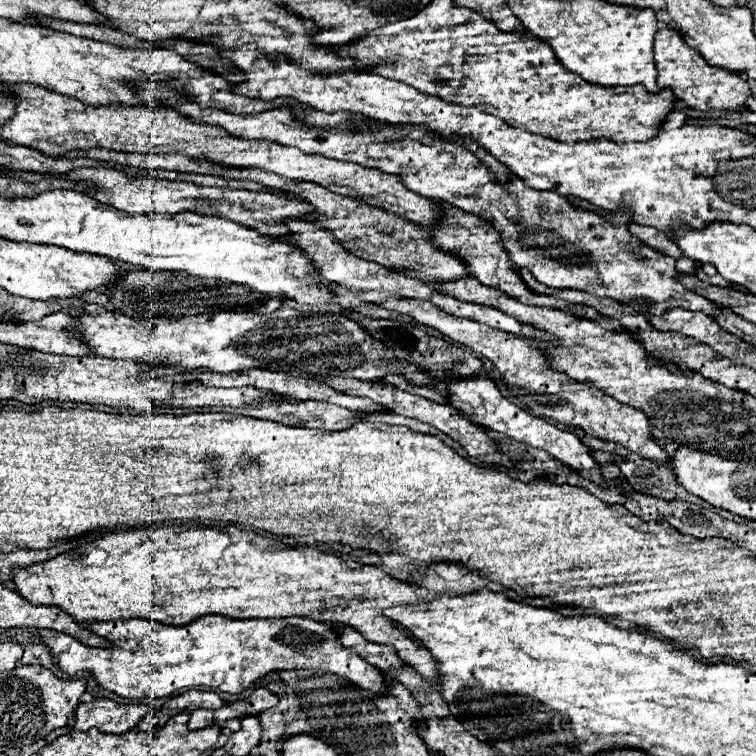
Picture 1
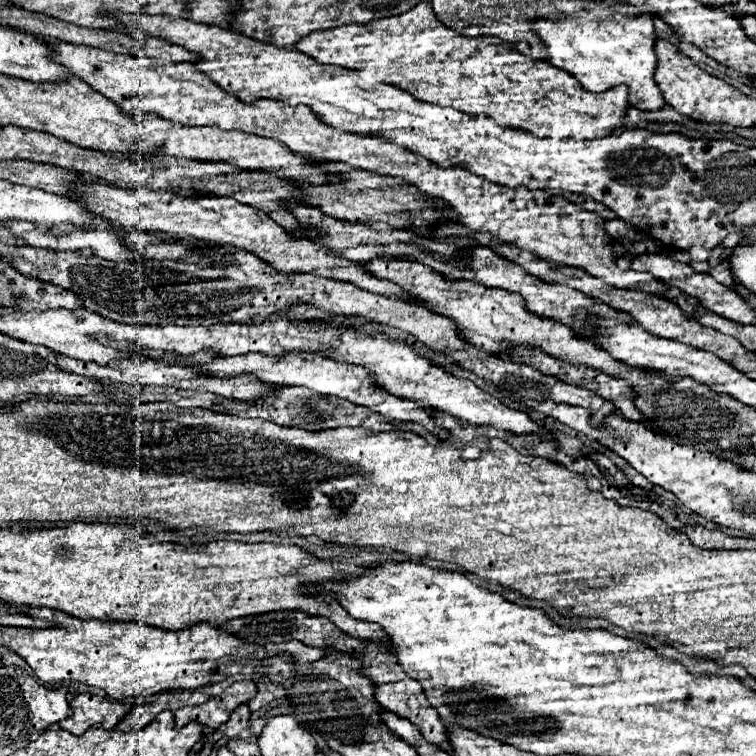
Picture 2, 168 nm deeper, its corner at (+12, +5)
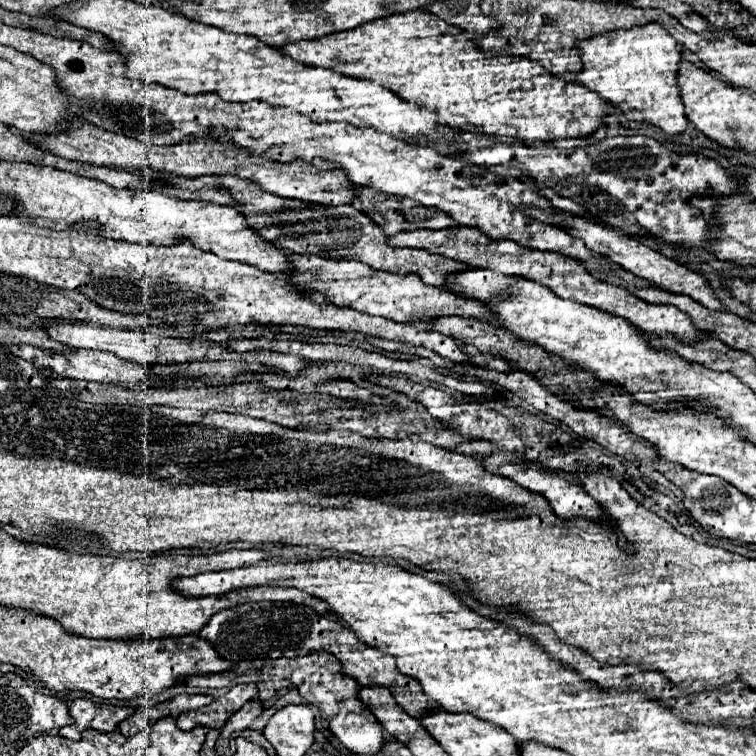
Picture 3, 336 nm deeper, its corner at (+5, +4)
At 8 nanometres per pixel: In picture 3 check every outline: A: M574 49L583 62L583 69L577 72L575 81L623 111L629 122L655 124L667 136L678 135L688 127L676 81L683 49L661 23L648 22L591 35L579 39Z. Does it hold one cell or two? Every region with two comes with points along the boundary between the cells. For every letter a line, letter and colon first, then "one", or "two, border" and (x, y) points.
A: one

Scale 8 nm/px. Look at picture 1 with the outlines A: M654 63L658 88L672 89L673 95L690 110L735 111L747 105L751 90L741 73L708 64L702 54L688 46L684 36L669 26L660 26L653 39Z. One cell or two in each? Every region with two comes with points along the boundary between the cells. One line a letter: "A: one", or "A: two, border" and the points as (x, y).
A: one

